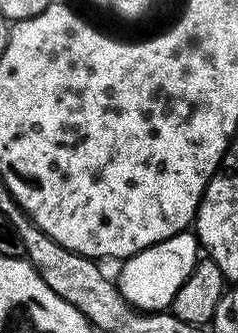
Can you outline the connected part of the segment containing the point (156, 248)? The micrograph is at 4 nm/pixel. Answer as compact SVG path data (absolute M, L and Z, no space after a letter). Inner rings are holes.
M193 232L177 233L121 262L116 286L130 307L138 311L166 311L173 306L180 287L200 260L198 238Z

